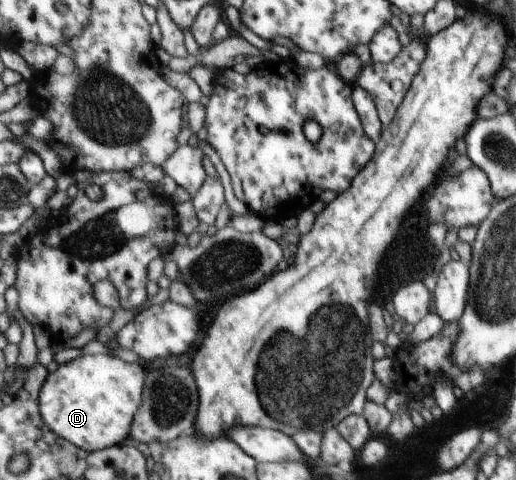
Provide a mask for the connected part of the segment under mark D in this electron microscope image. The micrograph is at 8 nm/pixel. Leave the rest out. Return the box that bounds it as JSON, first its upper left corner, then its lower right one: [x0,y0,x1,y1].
[38,354,146,452]

